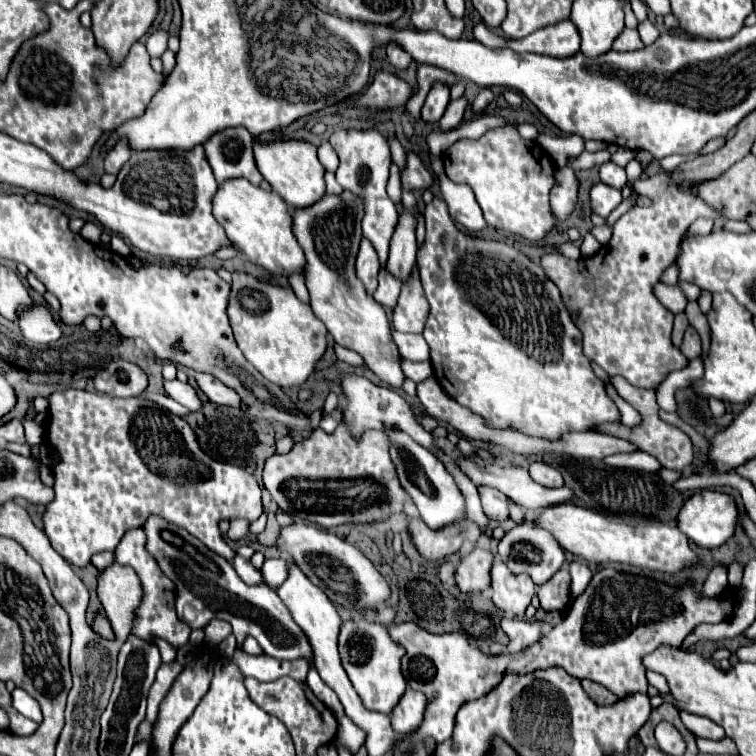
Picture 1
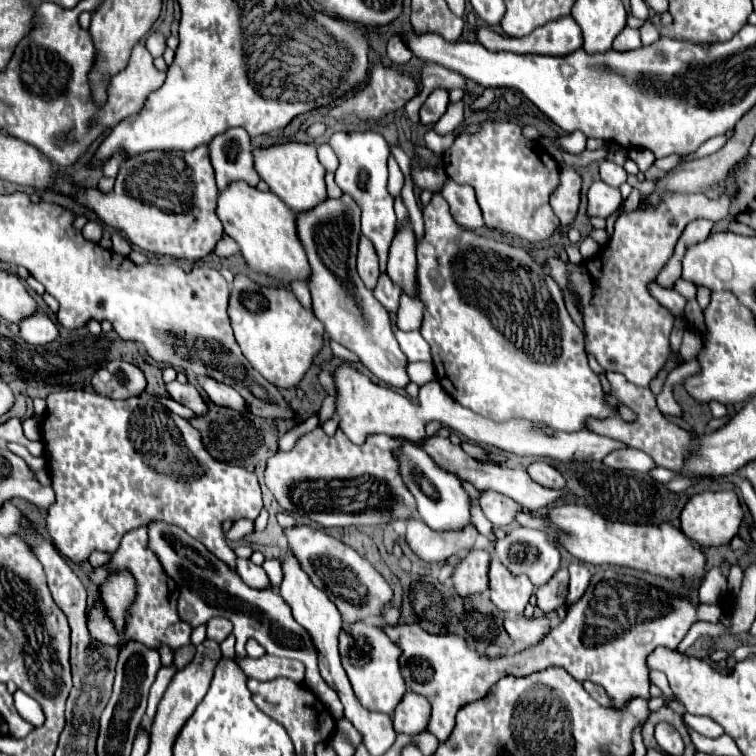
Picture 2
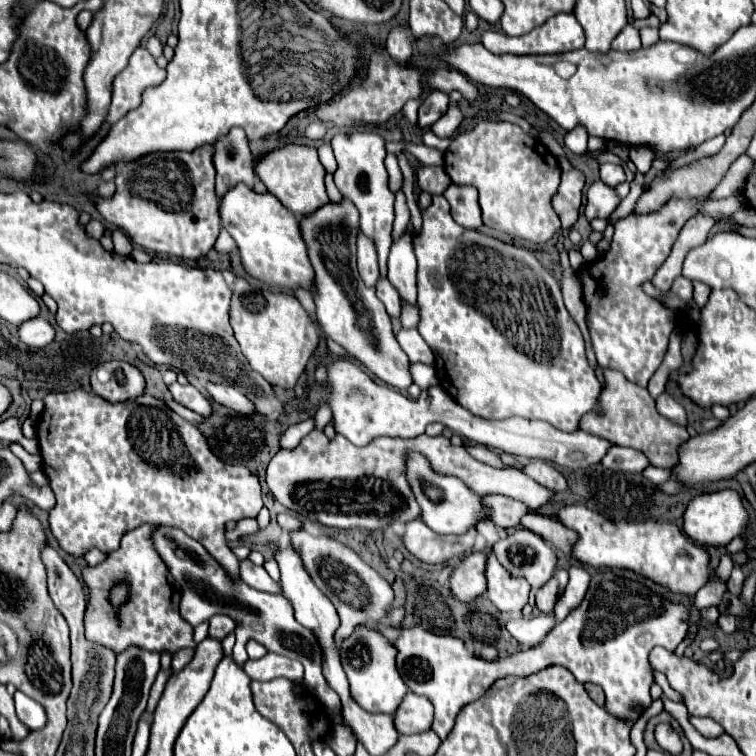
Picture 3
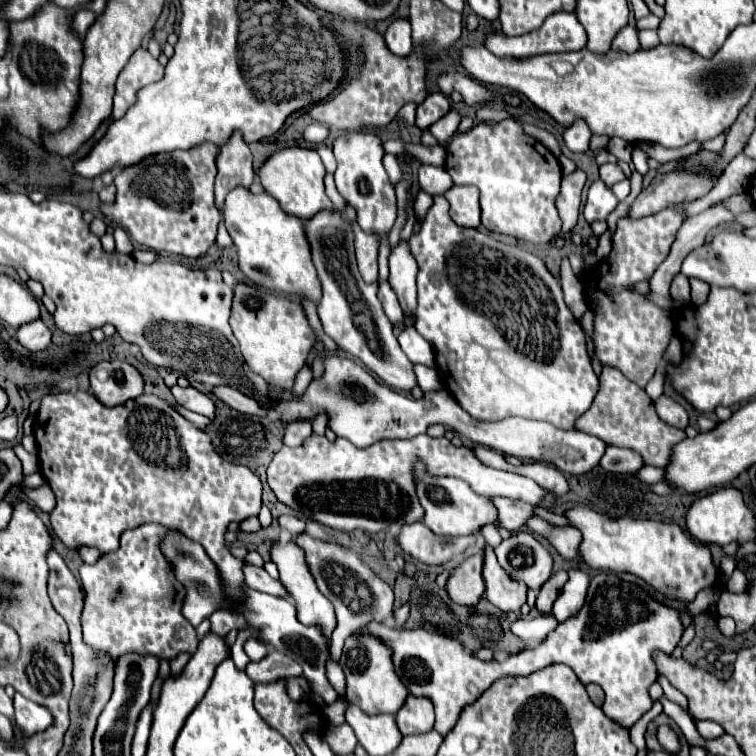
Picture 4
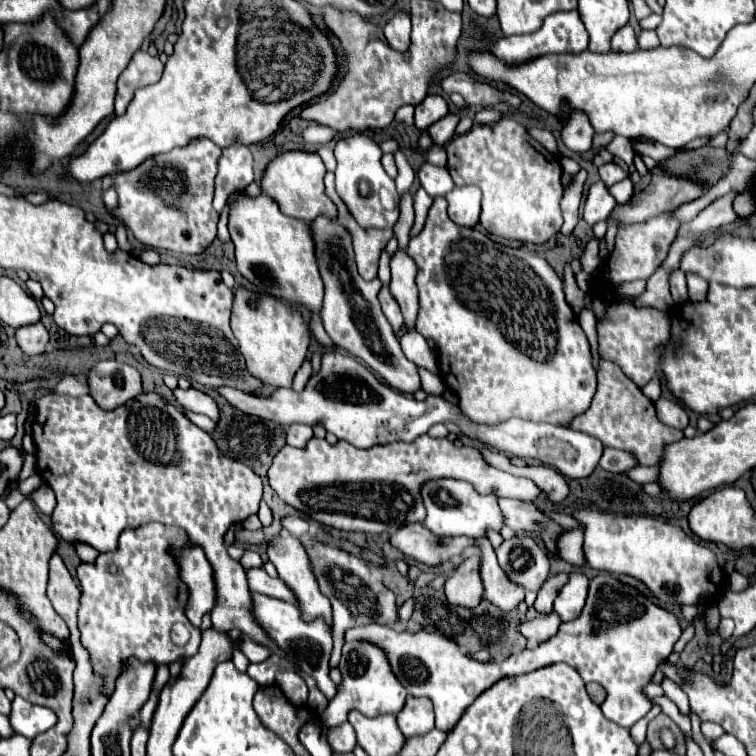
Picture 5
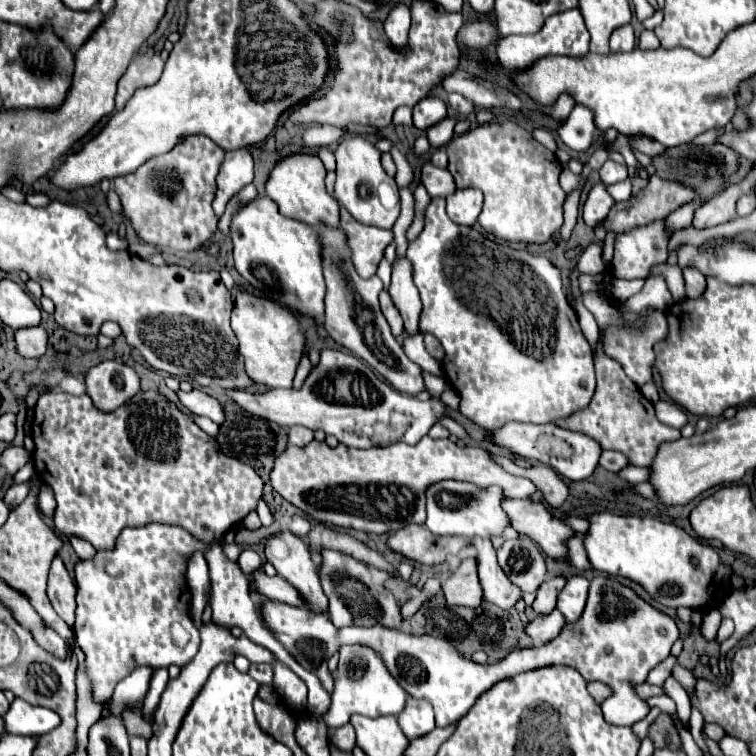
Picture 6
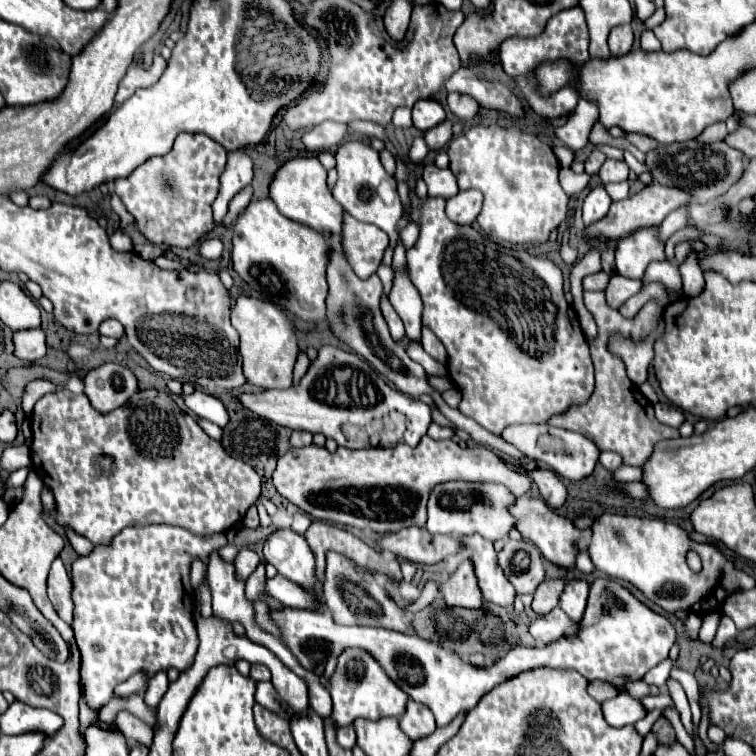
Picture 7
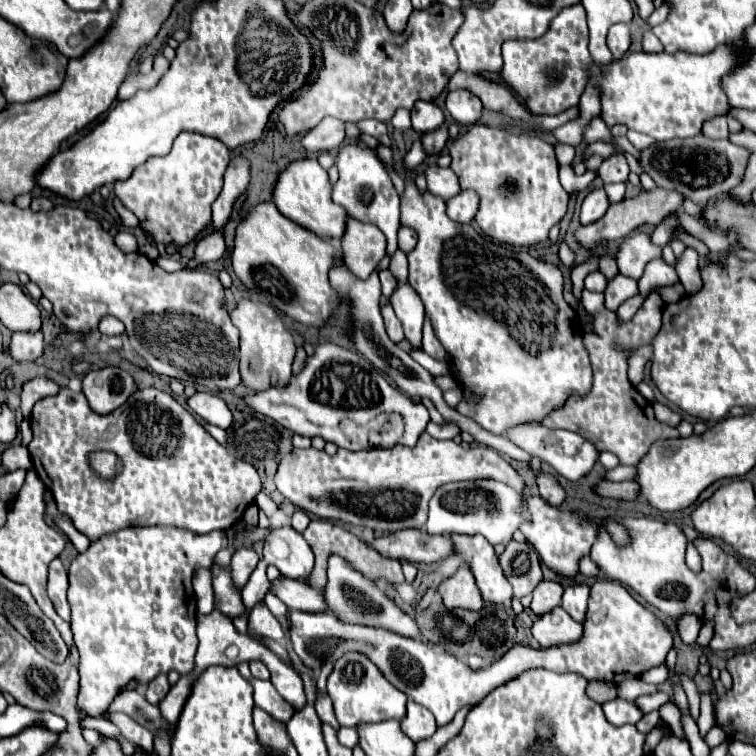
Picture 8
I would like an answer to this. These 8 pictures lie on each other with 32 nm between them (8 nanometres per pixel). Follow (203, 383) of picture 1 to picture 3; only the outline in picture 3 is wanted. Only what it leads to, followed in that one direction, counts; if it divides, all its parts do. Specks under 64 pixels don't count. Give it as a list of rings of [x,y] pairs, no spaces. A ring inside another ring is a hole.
[[[206,384],[206,388],[216,402],[220,402],[220,404],[224,404],[240,414],[256,414],[254,402],[248,400],[244,394],[240,394],[230,384]]]

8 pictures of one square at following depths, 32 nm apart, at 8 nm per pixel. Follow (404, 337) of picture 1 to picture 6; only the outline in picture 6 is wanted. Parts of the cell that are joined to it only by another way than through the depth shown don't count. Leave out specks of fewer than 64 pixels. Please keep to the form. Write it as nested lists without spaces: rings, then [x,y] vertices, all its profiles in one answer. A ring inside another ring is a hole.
[[[422,333],[414,336],[407,335],[403,341],[403,349],[410,360],[422,366],[424,372],[430,372],[430,374],[436,374],[436,376],[444,374],[442,364],[427,352]]]

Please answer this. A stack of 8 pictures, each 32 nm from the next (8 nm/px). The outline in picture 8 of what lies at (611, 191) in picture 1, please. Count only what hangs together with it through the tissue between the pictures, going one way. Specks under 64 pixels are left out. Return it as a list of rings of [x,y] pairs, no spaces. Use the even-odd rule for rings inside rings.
[[[602,188],[598,190],[592,190],[584,202],[582,202],[582,208],[580,208],[580,224],[586,226],[586,224],[592,224],[596,220],[600,220],[606,210],[608,210],[608,198],[606,198],[606,192]]]

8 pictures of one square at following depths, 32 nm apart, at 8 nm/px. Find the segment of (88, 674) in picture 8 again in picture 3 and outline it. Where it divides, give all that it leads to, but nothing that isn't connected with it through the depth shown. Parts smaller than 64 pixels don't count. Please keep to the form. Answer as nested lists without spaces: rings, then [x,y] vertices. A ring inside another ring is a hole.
[[[142,524],[134,530],[128,530],[122,536],[120,548],[110,552],[104,562],[82,568],[82,580],[90,590],[90,600],[84,612],[86,640],[110,648],[114,654],[120,654],[132,646],[156,654],[166,652],[170,656],[182,648],[196,648],[194,628],[180,616],[182,590],[168,576],[168,566],[154,548],[152,534],[156,528],[156,524]],[[120,582],[126,582],[128,598],[114,606],[110,604],[108,596],[110,590]]]

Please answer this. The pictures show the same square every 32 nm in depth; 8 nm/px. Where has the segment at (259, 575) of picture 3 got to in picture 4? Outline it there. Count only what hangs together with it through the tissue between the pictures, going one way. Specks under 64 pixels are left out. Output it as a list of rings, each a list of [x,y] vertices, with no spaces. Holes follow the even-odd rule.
[[[244,566],[244,578],[246,578],[246,586],[252,588],[252,590],[266,592],[266,594],[280,596],[280,598],[288,598],[288,592],[286,592],[284,584],[280,584],[280,580],[270,578],[264,568]]]

